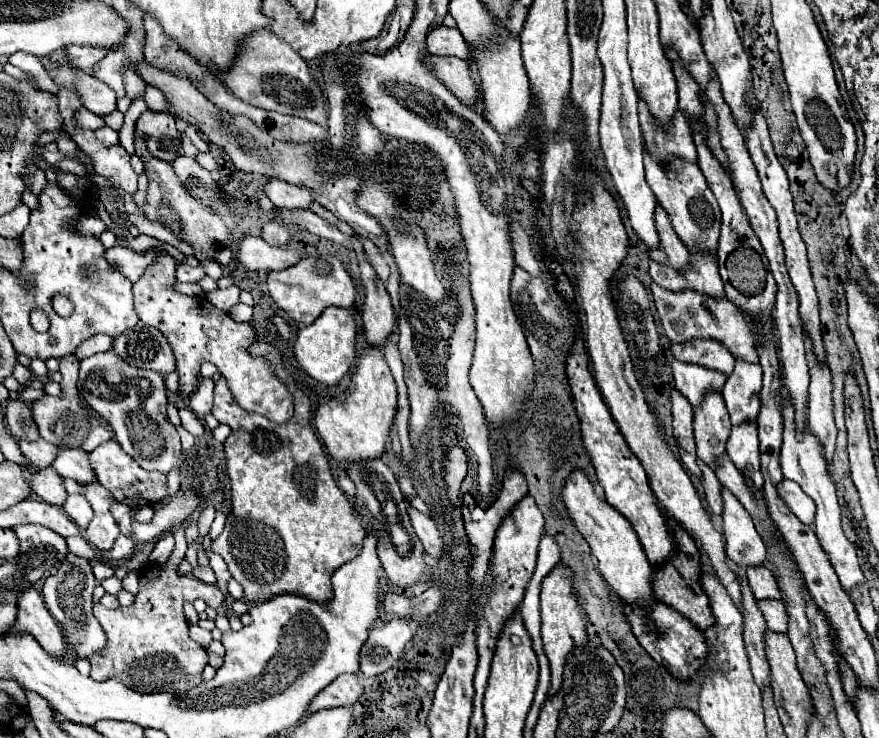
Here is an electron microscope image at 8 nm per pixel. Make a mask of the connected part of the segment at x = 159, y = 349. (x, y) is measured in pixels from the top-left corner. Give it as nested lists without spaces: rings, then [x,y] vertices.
[[[141,321],[115,339],[113,351],[141,369],[151,369],[161,375],[175,371],[175,357],[163,333]]]

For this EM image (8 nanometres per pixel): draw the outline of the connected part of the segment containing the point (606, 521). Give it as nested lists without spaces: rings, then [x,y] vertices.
[[[581,469],[571,471],[571,475],[565,479],[565,485],[561,487],[561,499],[565,503],[569,519],[589,543],[591,553],[597,559],[597,569],[605,577],[611,591],[625,603],[637,603],[647,607],[653,599],[653,569],[631,523],[615,507],[595,495],[591,481]]]

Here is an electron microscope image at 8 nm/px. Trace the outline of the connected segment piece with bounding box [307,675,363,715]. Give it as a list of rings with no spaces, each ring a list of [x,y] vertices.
[[[339,675],[339,679],[335,679],[335,683],[331,683],[331,687],[323,689],[311,703],[311,707],[307,709],[307,715],[319,711],[319,709],[333,709],[333,707],[349,707],[353,705],[359,695],[363,693],[363,687],[359,685],[359,677],[357,675]]]

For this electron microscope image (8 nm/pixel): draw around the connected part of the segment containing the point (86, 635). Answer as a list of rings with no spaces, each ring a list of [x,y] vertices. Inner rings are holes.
[[[71,551],[63,559],[63,565],[59,565],[57,575],[47,577],[43,583],[43,601],[49,609],[49,613],[61,623],[65,637],[67,637],[67,643],[69,643],[69,655],[73,659],[79,659],[79,657],[89,659],[93,653],[103,651],[103,647],[107,643],[105,633],[91,611],[93,609],[91,595],[93,595],[95,585],[97,585],[97,581],[95,581],[93,571],[91,571],[91,561],[85,557],[79,557]]]

